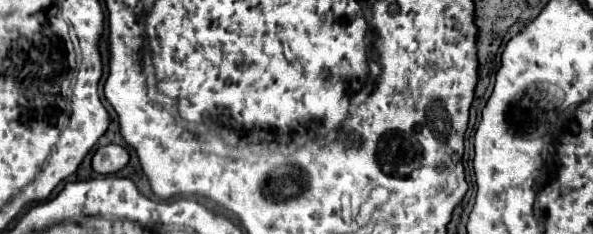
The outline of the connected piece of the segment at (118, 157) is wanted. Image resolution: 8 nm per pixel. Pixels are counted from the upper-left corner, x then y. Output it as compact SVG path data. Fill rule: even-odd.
M106 145L100 147L92 159L92 169L102 173L102 175L110 175L120 171L126 163L128 163L130 155L126 151L126 147L122 145Z

